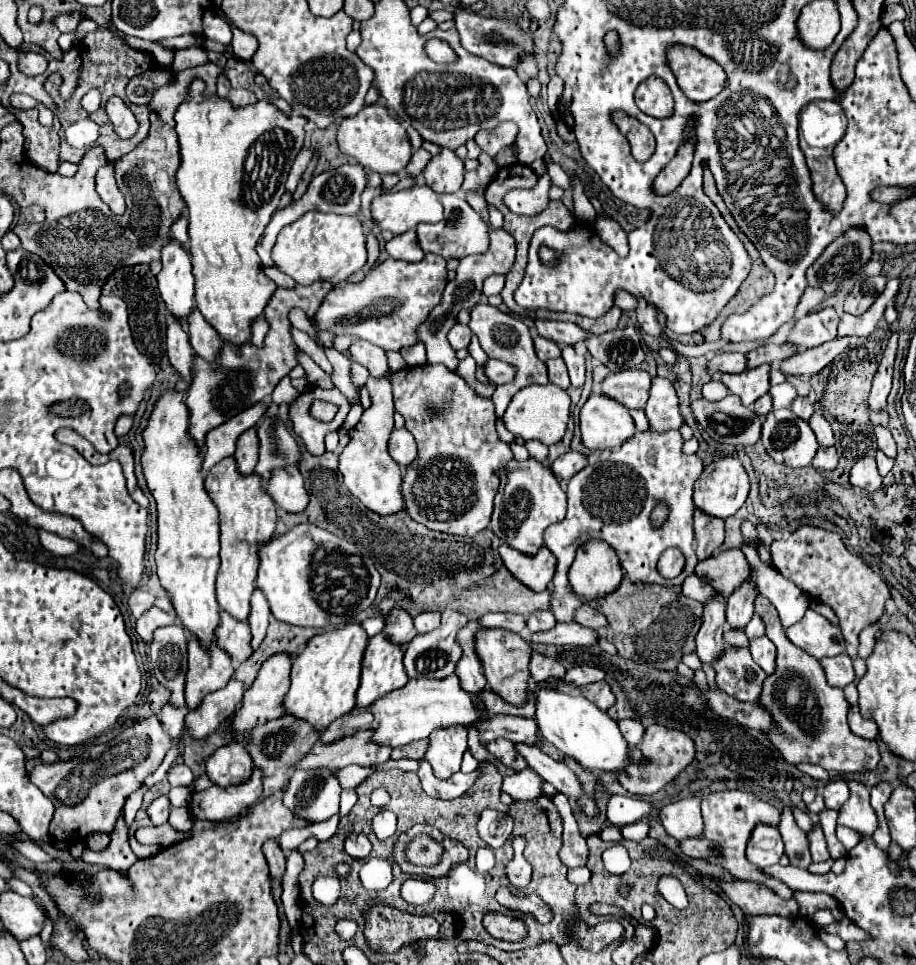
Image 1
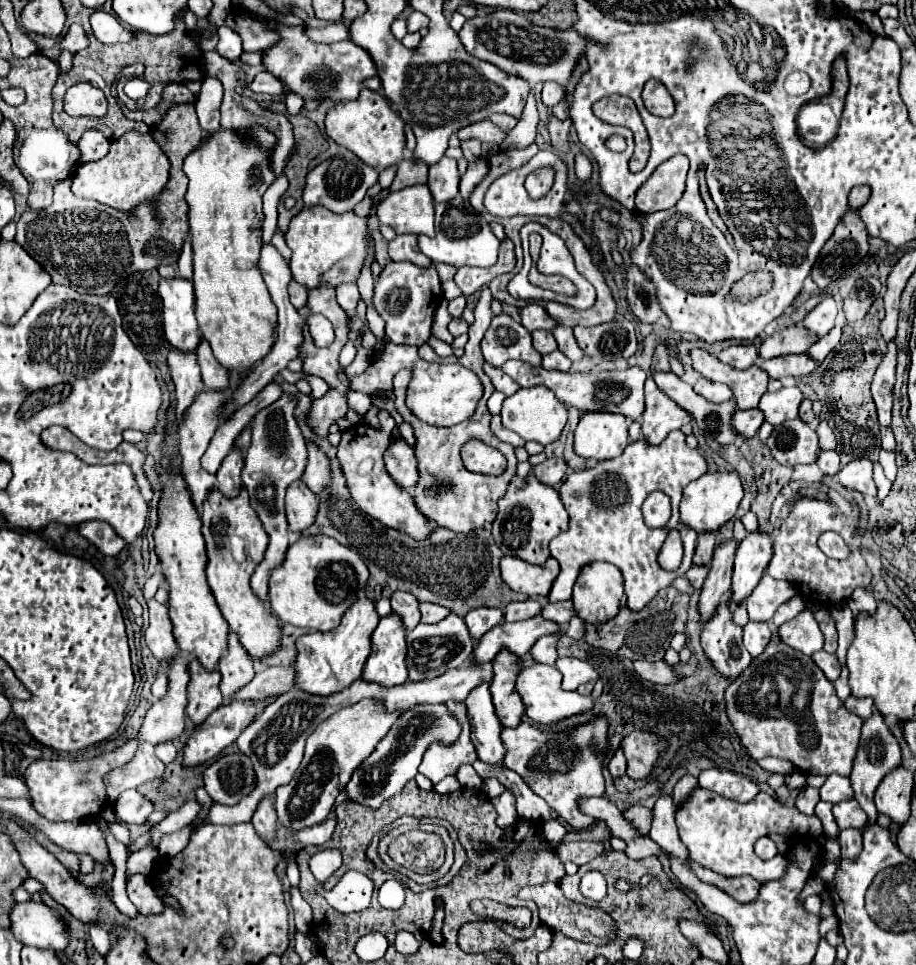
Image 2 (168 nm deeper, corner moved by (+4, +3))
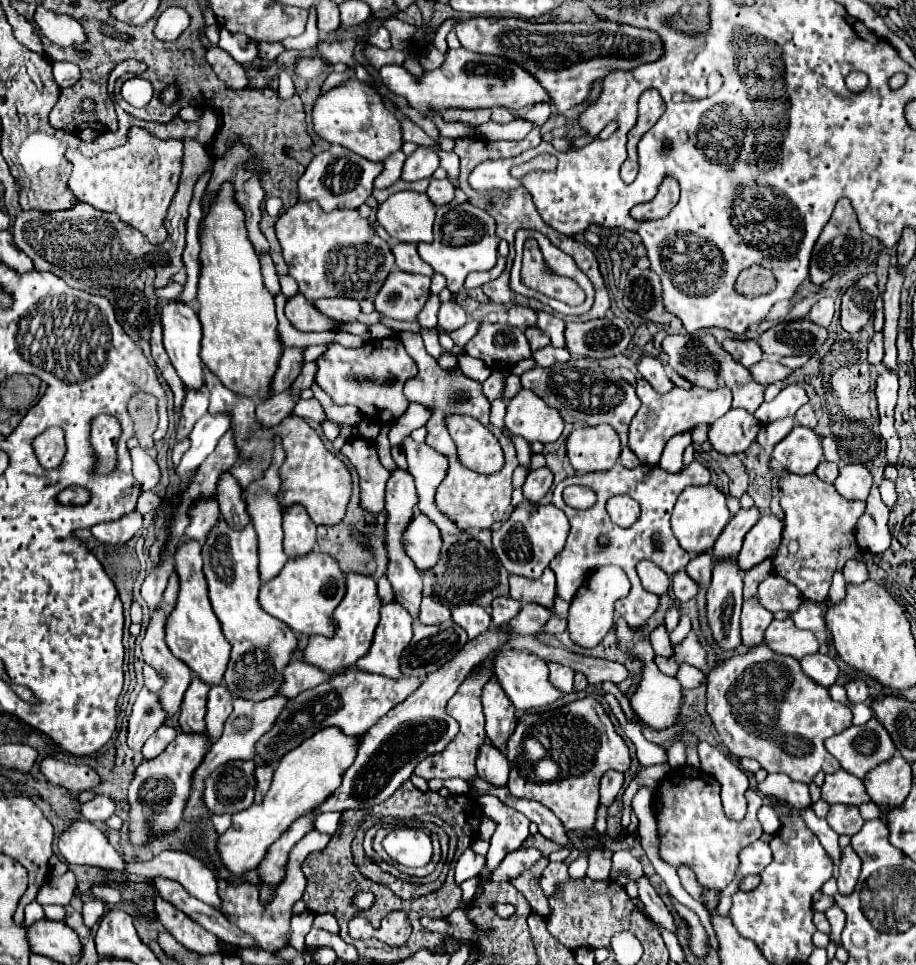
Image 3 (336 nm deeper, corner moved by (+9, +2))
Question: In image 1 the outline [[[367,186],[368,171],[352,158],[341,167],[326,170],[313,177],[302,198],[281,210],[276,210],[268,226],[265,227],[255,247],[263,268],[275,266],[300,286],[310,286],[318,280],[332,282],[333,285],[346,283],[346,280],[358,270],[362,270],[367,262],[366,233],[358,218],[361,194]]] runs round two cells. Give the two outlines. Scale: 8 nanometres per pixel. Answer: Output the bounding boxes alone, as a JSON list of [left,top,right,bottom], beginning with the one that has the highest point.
[[255,158,368,268],[272,211,367,286]]

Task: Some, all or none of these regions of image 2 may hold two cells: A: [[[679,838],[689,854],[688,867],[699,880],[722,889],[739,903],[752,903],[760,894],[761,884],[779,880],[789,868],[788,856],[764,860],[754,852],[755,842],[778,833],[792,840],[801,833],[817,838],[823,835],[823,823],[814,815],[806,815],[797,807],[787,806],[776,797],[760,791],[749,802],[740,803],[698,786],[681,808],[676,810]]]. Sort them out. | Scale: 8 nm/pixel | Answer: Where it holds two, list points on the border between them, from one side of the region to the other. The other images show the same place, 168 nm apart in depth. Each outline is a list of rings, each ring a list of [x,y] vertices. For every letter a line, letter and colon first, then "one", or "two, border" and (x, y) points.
A: two, border (690, 860), (695, 860), (706, 868), (725, 876), (750, 875), (762, 883)

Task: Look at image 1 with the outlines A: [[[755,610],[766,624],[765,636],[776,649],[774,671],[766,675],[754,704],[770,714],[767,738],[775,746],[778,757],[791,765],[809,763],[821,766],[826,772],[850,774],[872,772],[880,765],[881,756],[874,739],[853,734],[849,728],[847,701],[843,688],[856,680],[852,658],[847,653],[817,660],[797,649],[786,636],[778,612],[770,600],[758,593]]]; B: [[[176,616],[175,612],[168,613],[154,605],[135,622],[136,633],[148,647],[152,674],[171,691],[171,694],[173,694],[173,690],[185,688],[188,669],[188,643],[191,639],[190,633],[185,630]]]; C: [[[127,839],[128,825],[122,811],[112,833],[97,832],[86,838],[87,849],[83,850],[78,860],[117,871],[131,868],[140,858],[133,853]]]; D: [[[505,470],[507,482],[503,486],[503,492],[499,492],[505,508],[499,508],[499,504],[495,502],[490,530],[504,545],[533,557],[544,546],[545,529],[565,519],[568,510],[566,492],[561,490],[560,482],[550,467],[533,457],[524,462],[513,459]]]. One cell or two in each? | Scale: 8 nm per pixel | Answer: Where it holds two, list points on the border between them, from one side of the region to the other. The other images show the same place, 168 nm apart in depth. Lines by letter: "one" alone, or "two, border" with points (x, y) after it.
A: two, border (819, 660), (818, 662), (826, 675), (827, 682), (830, 685), (842, 688)
B: two, border (177, 620), (174, 623), (158, 627), (152, 633), (152, 638), (147, 646)
C: two, border (110, 834), (108, 843), (100, 851), (87, 849)
D: one

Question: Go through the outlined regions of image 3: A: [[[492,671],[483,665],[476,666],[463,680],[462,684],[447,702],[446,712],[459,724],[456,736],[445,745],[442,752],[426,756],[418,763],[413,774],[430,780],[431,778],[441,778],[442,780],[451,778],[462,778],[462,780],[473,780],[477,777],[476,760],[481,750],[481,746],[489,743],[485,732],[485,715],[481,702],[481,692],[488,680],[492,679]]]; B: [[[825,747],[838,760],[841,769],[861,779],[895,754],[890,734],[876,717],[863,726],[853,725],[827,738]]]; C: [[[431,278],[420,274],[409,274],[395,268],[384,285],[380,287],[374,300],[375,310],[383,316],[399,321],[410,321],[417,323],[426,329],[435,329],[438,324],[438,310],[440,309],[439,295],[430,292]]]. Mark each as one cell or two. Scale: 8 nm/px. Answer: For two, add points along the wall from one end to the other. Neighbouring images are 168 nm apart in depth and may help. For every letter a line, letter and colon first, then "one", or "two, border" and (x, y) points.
A: one
B: one
C: two, border (431, 294), (416, 314), (417, 320)

